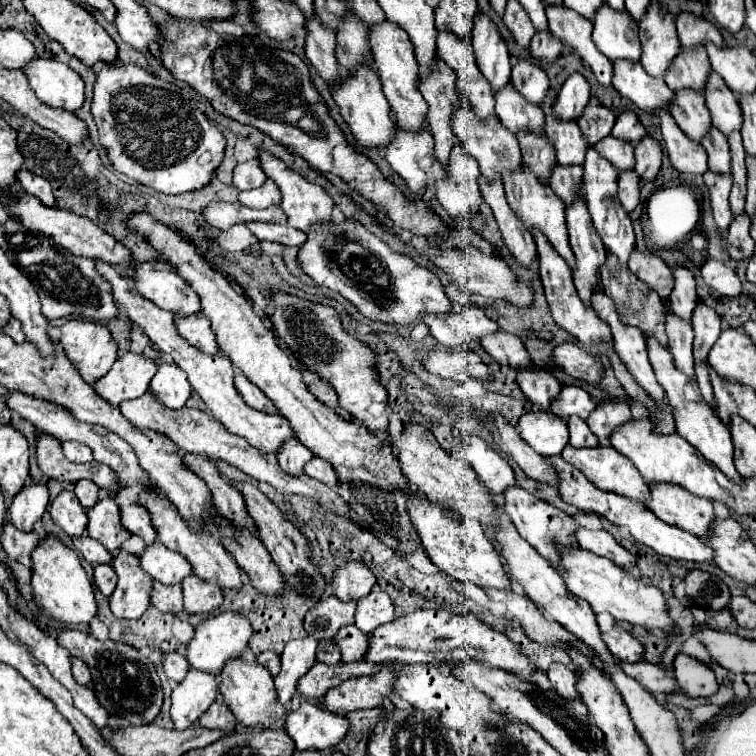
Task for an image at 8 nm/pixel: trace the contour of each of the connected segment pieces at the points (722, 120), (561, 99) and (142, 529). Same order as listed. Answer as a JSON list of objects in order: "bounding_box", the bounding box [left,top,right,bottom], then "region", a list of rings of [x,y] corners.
[{"bounding_box":[704,72,742,136],"region":[[[716,72],[708,78],[708,92],[704,92],[704,98],[708,110],[712,112],[712,122],[722,134],[730,136],[742,128],[742,108],[732,90],[724,84],[724,80],[720,80],[720,76],[716,76]]]},{"bounding_box":[552,74,590,120],"region":[[[572,74],[560,88],[558,98],[552,106],[552,114],[558,120],[576,120],[582,116],[586,104],[590,100],[590,86],[582,74]]]},{"bounding_box":[120,504,158,546],"region":[[[142,504],[122,506],[120,508],[120,516],[122,516],[124,528],[130,530],[132,534],[140,536],[148,546],[158,540],[158,534],[156,534],[156,528],[154,528],[152,520],[150,520],[150,514]]]}]

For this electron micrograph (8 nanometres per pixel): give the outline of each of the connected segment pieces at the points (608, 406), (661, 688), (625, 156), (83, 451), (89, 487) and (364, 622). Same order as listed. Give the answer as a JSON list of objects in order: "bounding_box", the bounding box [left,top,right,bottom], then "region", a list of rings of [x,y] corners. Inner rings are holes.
[{"bounding_box":[588,402,632,444],"region":[[[606,402],[600,404],[596,408],[596,412],[592,414],[592,420],[588,420],[590,430],[596,434],[596,438],[600,440],[600,444],[610,444],[610,436],[614,432],[614,428],[626,424],[632,420],[630,414],[630,406],[624,402]]]},{"bounding_box":[618,660,678,692],"region":[[[646,660],[634,662],[634,664],[626,664],[626,662],[618,662],[618,666],[630,676],[634,678],[638,684],[642,684],[648,692],[676,692],[678,684],[672,676],[664,674],[664,670],[658,664],[650,664]]]},{"bounding_box":[594,136,634,172],"region":[[[606,136],[600,140],[600,144],[594,146],[594,150],[604,156],[618,172],[626,172],[634,168],[634,146],[626,140],[616,140],[614,136]]]},{"bounding_box":[62,442,92,462],"region":[[[62,442],[62,452],[70,462],[90,462],[92,450],[80,442]]]},{"bounding_box":[74,480,98,508],"region":[[[78,480],[74,492],[84,508],[92,508],[98,502],[98,486],[92,480]]]},{"bounding_box":[356,588,394,634],"region":[[[374,588],[374,592],[364,596],[364,600],[358,600],[356,626],[364,634],[370,634],[380,624],[388,624],[392,620],[394,620],[394,604],[384,590]]]}]

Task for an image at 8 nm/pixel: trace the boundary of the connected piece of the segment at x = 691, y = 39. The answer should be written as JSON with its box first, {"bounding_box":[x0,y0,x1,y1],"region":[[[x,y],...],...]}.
{"bounding_box":[676,16,724,50],"region":[[[678,16],[676,18],[676,30],[678,38],[684,50],[694,50],[698,46],[704,46],[706,42],[716,44],[718,48],[724,48],[724,40],[718,32],[718,28],[704,18],[698,16]]]}

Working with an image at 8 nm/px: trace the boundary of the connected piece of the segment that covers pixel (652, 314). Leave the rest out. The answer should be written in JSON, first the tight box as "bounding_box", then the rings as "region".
{"bounding_box":[600,256,668,344],"region":[[[612,256],[606,258],[604,264],[604,272],[600,272],[600,286],[602,292],[614,300],[616,312],[620,316],[620,320],[624,324],[630,324],[634,328],[638,328],[646,338],[656,338],[660,344],[668,344],[668,336],[666,336],[666,306],[660,300],[660,296],[656,296],[656,292],[648,290],[646,284],[640,284],[640,280],[636,280],[636,276],[632,276],[632,272],[628,272],[628,268],[620,268],[620,264],[616,264],[616,260],[612,260]]]}

